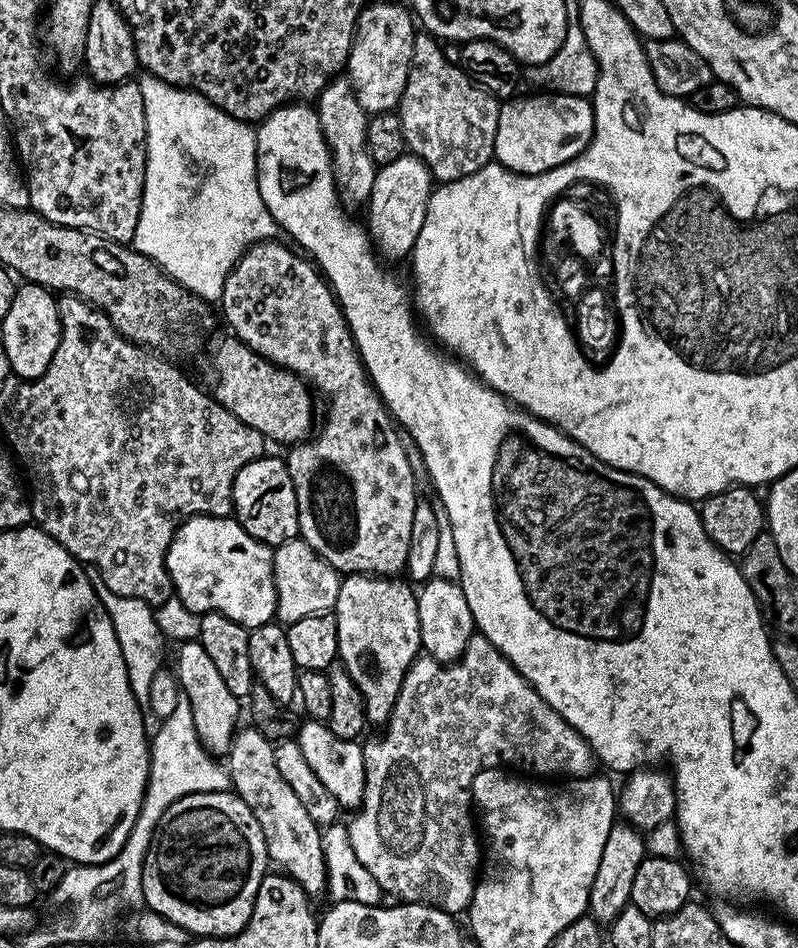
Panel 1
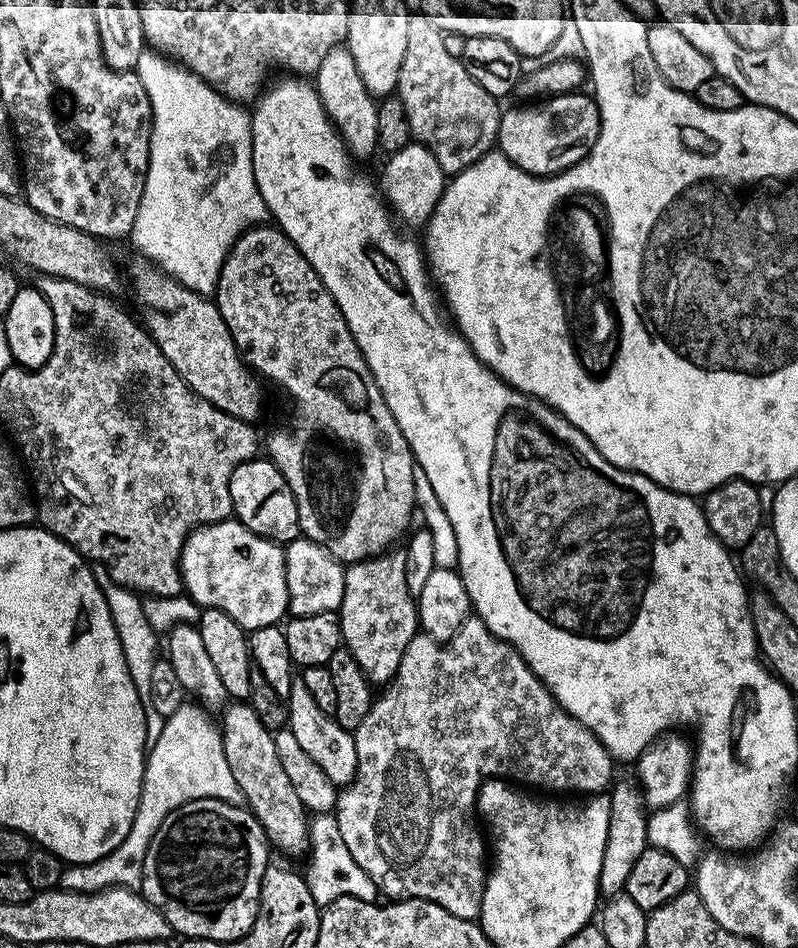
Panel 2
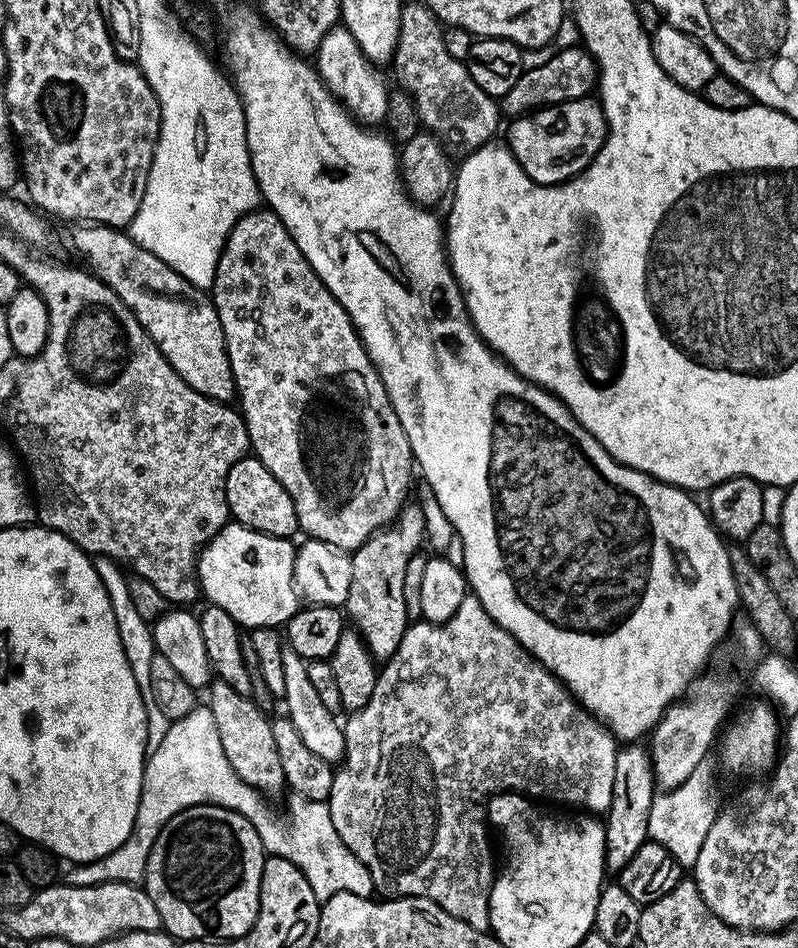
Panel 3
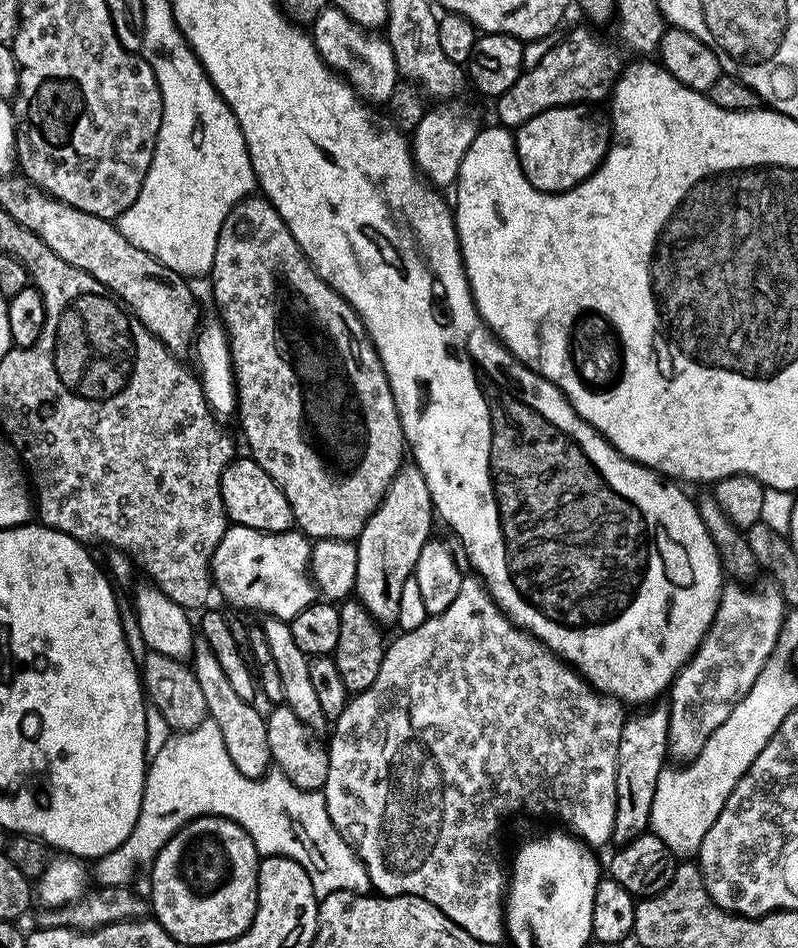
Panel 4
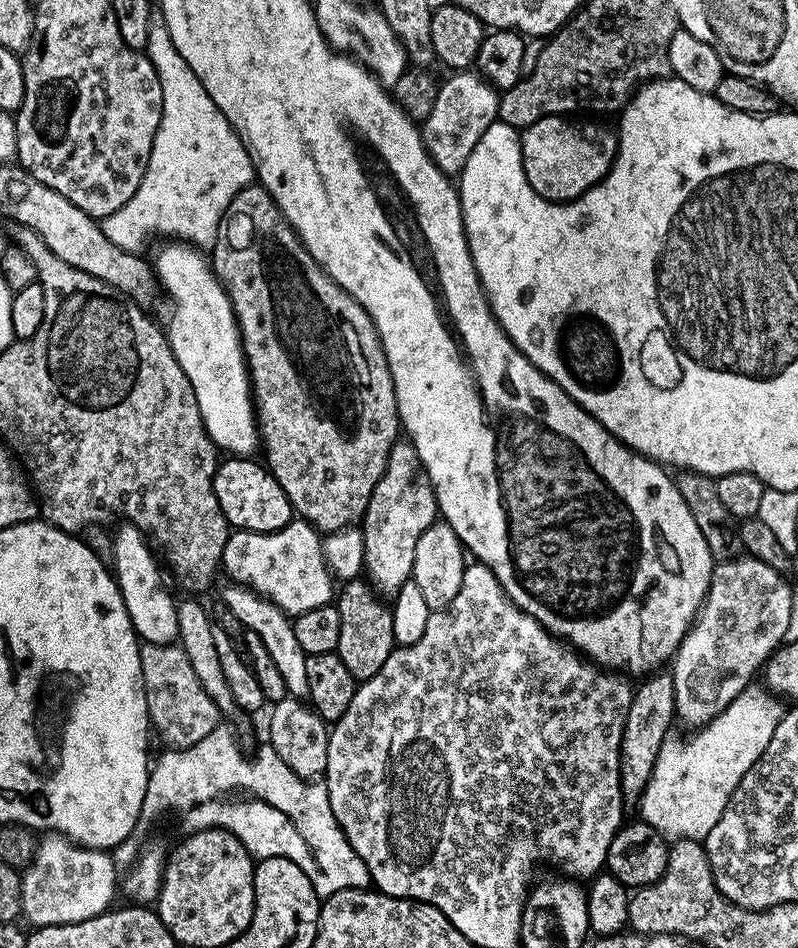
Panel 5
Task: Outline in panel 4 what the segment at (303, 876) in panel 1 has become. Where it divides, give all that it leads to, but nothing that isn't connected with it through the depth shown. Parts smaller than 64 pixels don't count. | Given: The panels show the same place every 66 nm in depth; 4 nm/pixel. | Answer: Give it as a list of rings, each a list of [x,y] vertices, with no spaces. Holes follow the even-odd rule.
[[[197,635],[193,639],[190,667],[198,678],[198,686],[202,686],[209,717],[216,720],[222,730],[222,740],[226,742],[226,750],[229,751],[234,766],[251,780],[259,780],[268,775],[274,761],[270,754],[270,741],[266,738],[265,713],[260,713],[253,701],[238,698],[237,692],[230,687],[230,681],[226,679],[218,658],[214,658],[210,642],[204,636]]]

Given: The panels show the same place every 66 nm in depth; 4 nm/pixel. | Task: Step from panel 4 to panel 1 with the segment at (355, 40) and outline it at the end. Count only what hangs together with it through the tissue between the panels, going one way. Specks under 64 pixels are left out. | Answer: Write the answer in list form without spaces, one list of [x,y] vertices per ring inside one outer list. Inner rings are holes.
[[[333,78],[321,90],[314,101],[318,114],[318,122],[322,126],[324,141],[328,143],[328,153],[332,156],[332,173],[336,179],[336,194],[340,203],[367,205],[370,194],[374,190],[374,178],[378,165],[372,161],[368,149],[369,113],[358,102],[347,78]]]

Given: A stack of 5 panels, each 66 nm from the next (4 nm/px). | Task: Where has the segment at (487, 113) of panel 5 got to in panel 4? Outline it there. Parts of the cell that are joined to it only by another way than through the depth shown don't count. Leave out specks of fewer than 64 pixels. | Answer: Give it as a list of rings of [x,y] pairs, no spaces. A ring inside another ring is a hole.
[[[444,102],[439,106],[429,107],[422,122],[418,122],[418,126],[410,134],[412,161],[416,164],[417,172],[440,190],[451,189],[455,185],[462,170],[462,158],[466,158],[466,150],[470,150],[482,127],[479,114],[470,105],[456,103],[460,102]]]

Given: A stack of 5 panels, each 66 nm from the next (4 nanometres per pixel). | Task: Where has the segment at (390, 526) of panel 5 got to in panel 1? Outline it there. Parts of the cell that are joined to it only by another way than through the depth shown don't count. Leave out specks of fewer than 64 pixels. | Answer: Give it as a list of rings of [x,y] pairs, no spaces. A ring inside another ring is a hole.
[[[348,574],[341,579],[340,589],[334,615],[338,626],[338,650],[336,651],[339,663],[354,678],[354,686],[362,694],[362,702],[366,706],[369,725],[387,724],[390,714],[396,705],[398,694],[402,690],[402,682],[410,670],[417,656],[421,655],[420,627],[418,626],[417,593],[412,592],[413,585],[404,578],[389,578],[387,576],[362,576]]]

